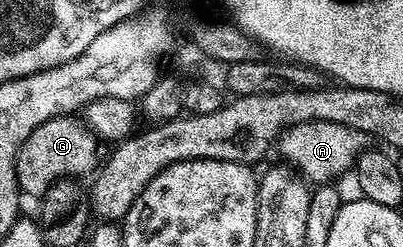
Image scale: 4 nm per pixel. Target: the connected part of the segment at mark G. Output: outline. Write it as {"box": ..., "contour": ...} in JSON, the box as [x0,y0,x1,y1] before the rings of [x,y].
{"box":[16,114,97,198],"contour":[[[68,114],[50,118],[42,122],[42,126],[38,126],[38,130],[34,130],[26,142],[22,142],[16,159],[16,177],[25,197],[41,198],[56,180],[64,177],[80,178],[83,172],[91,173],[97,167],[97,137],[79,119],[72,119],[76,118]]]}

